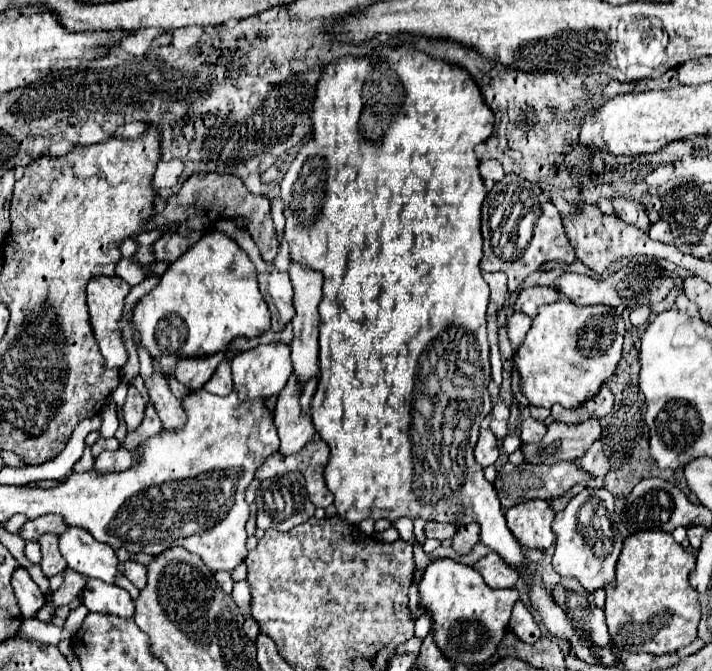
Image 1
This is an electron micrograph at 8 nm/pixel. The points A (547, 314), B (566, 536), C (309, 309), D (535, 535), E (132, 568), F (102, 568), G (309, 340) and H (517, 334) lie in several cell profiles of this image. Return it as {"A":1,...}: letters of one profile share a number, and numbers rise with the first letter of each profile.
{"A":1,"B":2,"C":3,"D":4,"E":5,"F":6,"G":3,"H":7}

